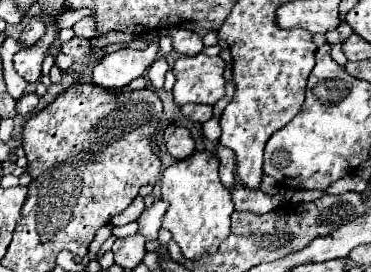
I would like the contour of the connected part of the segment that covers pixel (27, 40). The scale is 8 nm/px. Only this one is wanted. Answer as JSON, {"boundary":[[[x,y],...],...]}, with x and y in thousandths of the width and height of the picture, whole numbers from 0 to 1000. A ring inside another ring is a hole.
{"boundary":[[[84,66],[78,88],[73,88],[73,103],[62,110],[51,154],[73,162],[73,169],[89,169],[94,147],[105,147],[116,125],[121,125],[121,74],[111,74],[111,66]]]}

